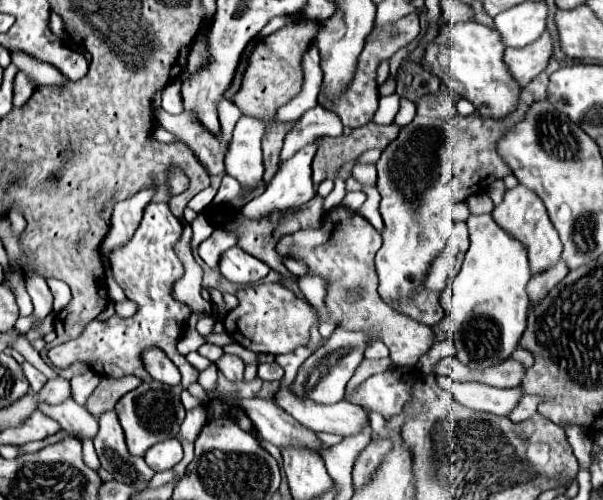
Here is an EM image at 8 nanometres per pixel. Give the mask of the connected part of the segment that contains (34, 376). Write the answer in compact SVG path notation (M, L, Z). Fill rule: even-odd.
M24 362L24 364L22 364L22 370L24 370L24 374L26 374L28 382L30 382L32 392L34 392L34 394L38 394L38 390L46 384L46 376L44 376L42 372L38 372L30 362Z

